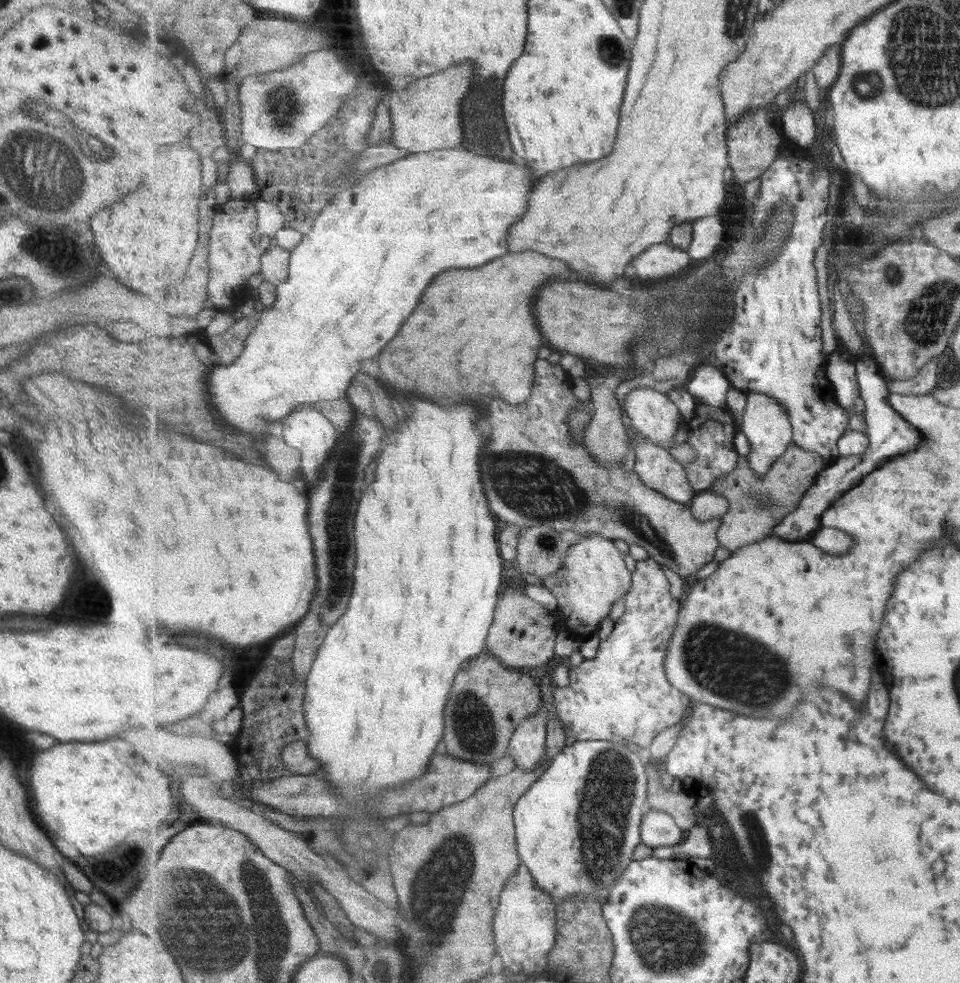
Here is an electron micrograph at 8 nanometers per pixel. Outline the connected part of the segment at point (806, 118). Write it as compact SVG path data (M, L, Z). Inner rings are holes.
M804 100L793 101L782 114L784 137L799 147L811 146L817 138L817 122L812 108Z

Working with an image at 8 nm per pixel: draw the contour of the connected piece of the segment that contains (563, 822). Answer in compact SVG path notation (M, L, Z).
M575 740L573 745L565 747L550 764L550 767L543 773L540 779L535 782L531 788L519 799L514 812L514 821L516 824L516 836L518 841L518 853L521 856L525 866L530 868L535 882L548 892L554 900L554 903L561 904L566 898L576 894L592 894L599 892L606 887L614 887L615 883L626 873L627 868L634 862L633 852L635 848L642 843L642 819L643 806L649 802L650 778L646 771L646 758L643 755L629 750L621 742L608 740Z

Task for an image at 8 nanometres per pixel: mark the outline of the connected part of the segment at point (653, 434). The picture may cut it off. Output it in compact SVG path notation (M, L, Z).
M636 388L626 395L624 410L629 416L632 426L642 435L647 436L657 446L668 451L674 448L675 438L679 428L686 426L679 408L669 400L666 393L659 392L653 388Z

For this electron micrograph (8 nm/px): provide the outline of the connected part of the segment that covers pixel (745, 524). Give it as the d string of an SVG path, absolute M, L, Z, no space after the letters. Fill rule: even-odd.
M794 442L763 478L755 474L748 457L740 454L735 472L719 478L711 488L713 492L729 501L729 510L725 516L721 516L722 528L717 533L722 546L733 553L746 544L772 538L775 526L800 506L805 493L814 485L825 468L824 458L820 454L803 450Z

